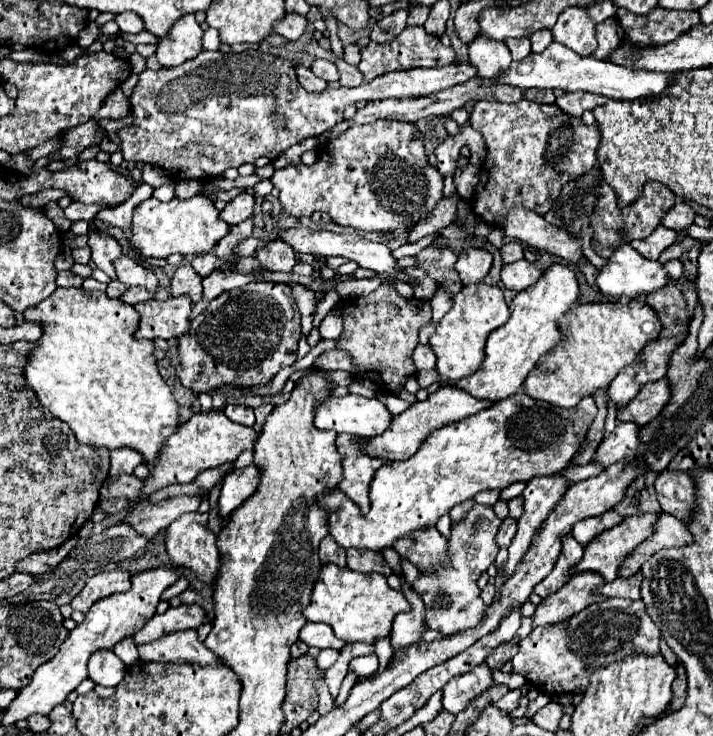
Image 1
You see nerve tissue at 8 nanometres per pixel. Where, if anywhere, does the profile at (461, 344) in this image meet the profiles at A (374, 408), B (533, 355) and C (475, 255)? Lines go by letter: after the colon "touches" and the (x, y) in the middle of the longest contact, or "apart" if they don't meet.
A: apart
B: touches (484, 347)
C: touches (472, 283)

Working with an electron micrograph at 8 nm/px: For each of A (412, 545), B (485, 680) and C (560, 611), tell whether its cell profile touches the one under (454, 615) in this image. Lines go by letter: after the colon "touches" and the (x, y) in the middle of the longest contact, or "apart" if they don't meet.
A: touches (441, 562)
B: apart
C: apart

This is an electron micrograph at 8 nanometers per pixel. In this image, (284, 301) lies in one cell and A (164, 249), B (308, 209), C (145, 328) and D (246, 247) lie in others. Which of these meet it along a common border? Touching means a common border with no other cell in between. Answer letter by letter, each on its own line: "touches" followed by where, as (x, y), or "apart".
A: apart
B: apart
C: touches (186, 331)
D: apart

